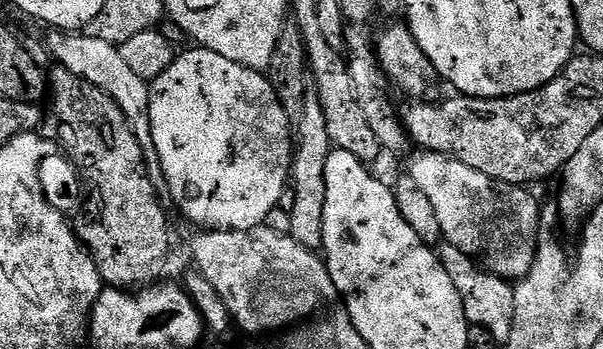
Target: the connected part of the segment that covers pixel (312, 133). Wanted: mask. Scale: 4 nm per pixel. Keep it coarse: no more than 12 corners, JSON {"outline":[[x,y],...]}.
{"outline":[[320,100],[295,137],[290,234],[317,251],[335,146]]}

